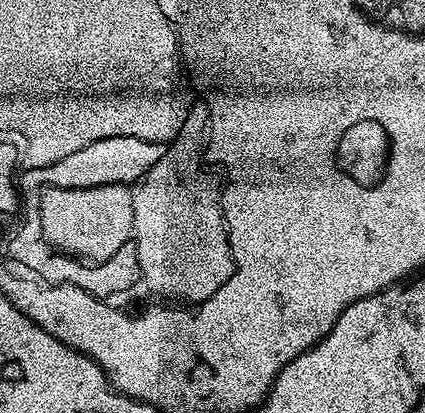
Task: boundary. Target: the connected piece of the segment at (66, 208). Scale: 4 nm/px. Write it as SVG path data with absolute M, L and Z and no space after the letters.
M120 179L102 181L88 181L88 183L52 183L41 182L36 185L34 194L38 197L37 214L40 217L40 232L45 235L44 240L55 251L66 254L70 258L82 259L87 253L93 262L98 257L109 257L110 253L122 244L130 227L130 193L126 182Z

